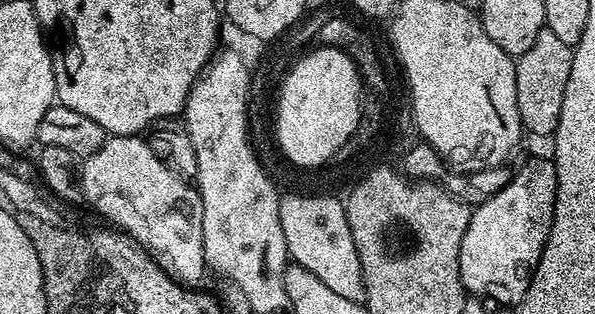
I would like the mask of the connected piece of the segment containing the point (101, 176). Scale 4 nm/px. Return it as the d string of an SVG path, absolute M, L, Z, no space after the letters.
M108 136L107 142L92 157L86 158L81 165L81 188L86 204L99 205L111 199L119 201L131 212L139 216L139 225L126 226L129 234L139 247L147 252L175 282L184 287L198 286L203 273L208 272L205 259L205 239L203 238L203 204L199 198L198 188L178 177L149 147L149 143L142 136L117 137Z

